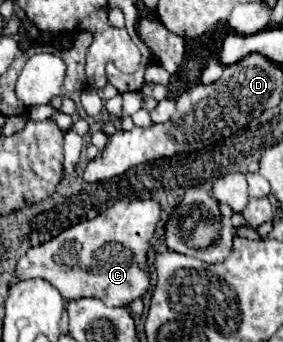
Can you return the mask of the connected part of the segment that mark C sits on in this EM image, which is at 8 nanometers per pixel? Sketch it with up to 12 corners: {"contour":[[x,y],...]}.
{"contour":[[118,201],[28,249],[18,279],[128,305],[160,205]]}

